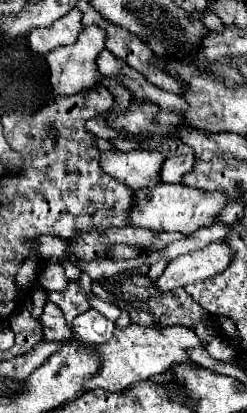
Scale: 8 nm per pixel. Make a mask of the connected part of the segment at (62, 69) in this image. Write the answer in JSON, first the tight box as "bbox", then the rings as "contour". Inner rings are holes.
{"bbox":[46,23,108,95],"contour":[[[94,23],[84,25],[76,43],[58,47],[46,55],[46,61],[50,67],[50,83],[52,83],[54,93],[72,95],[72,93],[80,93],[84,89],[90,89],[90,87],[94,87],[94,83],[98,83],[98,71],[96,71],[94,59],[102,49],[106,49],[106,39],[108,39],[108,33],[102,27],[98,27]]]}

